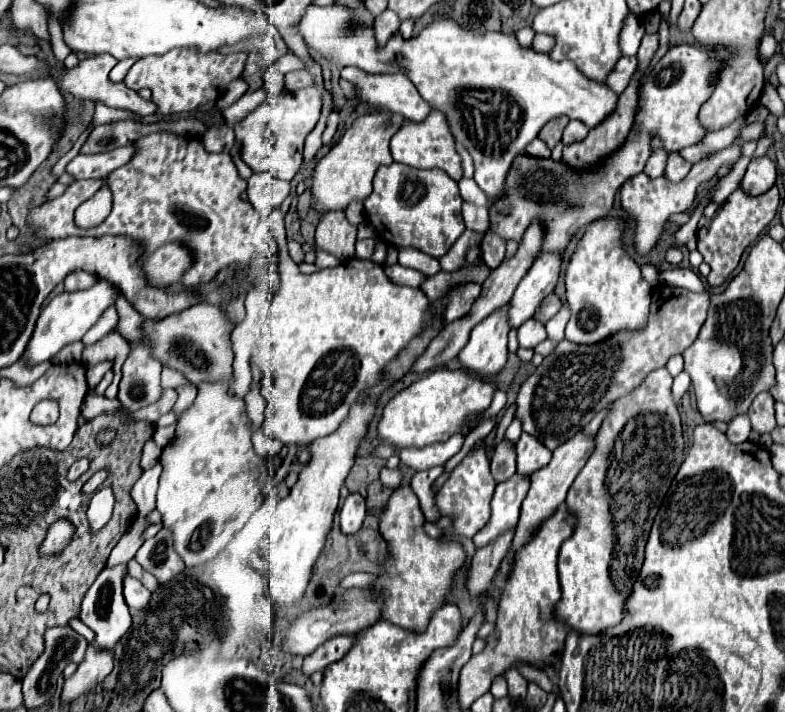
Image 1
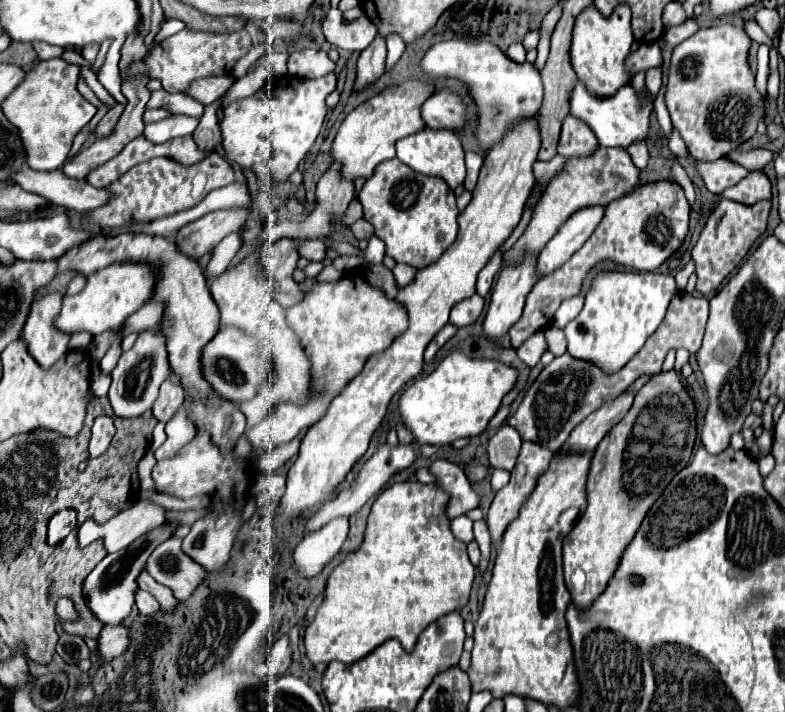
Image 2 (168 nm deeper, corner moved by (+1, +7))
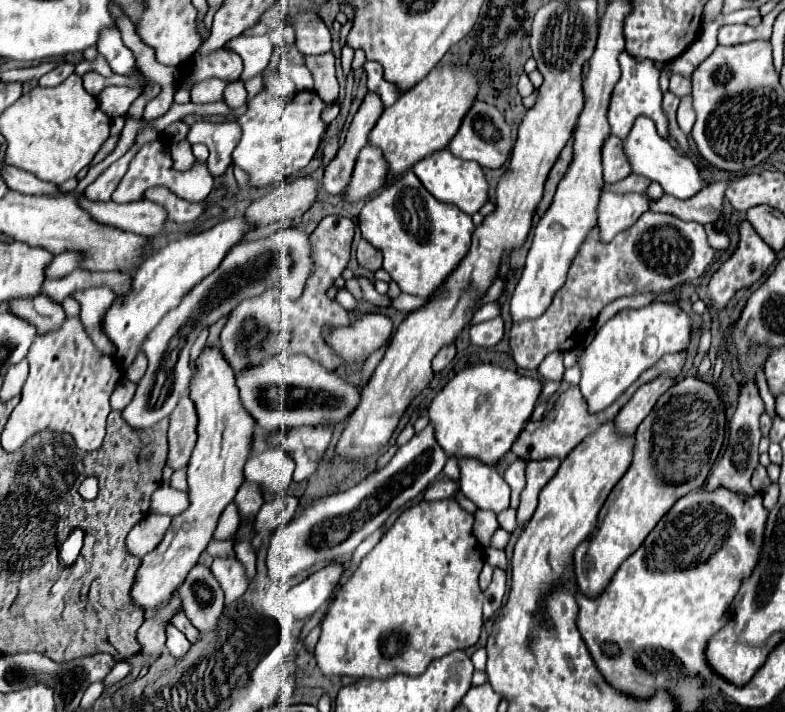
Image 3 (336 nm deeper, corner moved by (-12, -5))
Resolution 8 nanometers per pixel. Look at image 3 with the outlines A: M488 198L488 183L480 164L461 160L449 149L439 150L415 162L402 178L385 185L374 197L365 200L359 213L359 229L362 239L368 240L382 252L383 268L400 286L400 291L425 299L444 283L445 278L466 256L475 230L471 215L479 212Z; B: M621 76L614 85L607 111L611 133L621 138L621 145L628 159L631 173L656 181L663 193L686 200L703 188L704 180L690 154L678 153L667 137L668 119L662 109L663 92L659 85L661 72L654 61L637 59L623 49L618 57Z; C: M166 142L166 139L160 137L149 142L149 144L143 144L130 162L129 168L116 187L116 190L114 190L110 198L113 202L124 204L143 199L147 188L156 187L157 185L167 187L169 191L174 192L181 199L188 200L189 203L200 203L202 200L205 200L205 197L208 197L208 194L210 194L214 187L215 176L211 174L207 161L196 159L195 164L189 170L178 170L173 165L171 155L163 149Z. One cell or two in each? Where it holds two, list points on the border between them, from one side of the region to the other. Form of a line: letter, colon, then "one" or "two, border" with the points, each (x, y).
A: two, border (411, 170), (419, 181), (438, 199), (453, 203), (470, 215)
B: two, border (666, 138), (656, 130), (649, 117), (641, 114), (635, 118), (621, 139)
C: one

